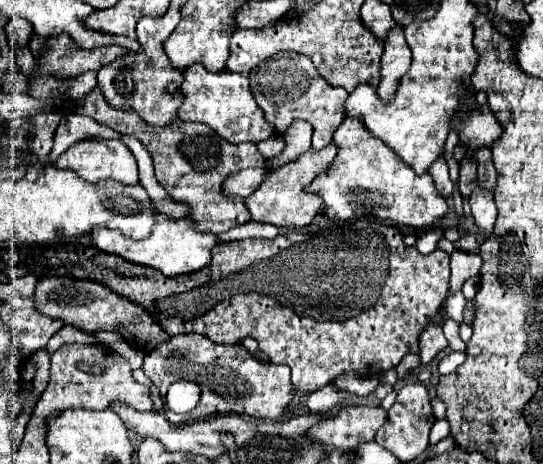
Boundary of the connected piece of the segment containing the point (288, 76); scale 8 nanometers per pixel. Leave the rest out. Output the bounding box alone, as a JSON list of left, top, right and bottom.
[250,51,348,149]

